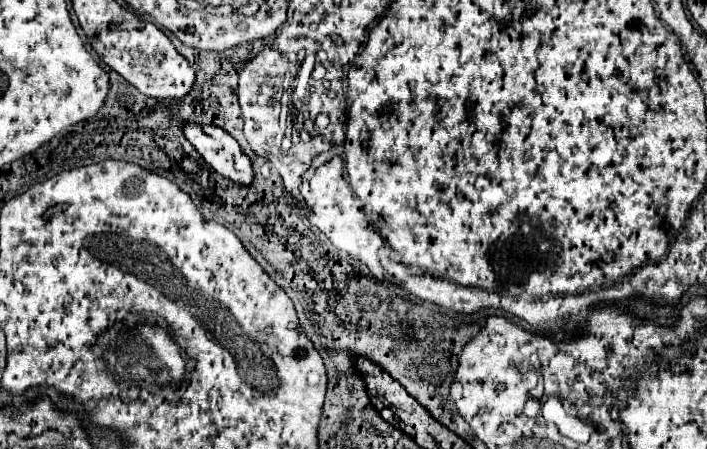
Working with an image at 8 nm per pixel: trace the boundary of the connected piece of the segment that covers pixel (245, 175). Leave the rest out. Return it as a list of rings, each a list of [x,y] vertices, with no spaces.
[[[181,123],[181,129],[187,141],[217,173],[241,185],[249,185],[253,181],[249,157],[241,151],[239,143],[227,131],[215,125],[199,123]]]

